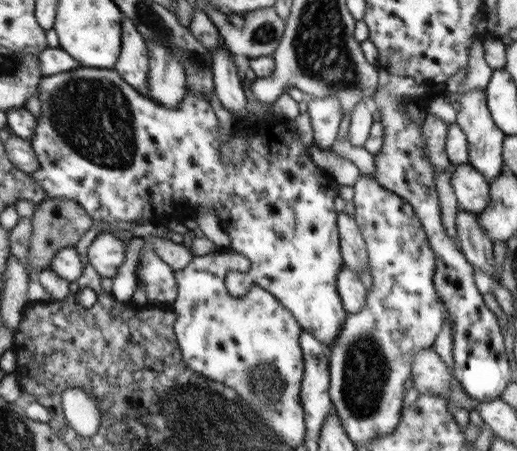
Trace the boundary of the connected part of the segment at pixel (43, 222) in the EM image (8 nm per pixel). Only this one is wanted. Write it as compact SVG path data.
M49 198L39 203L36 205L31 221L32 233L27 258L28 264L35 268L35 273L40 273L42 269L48 268L53 257L61 249L76 246L87 230L97 228L82 206L66 198Z

